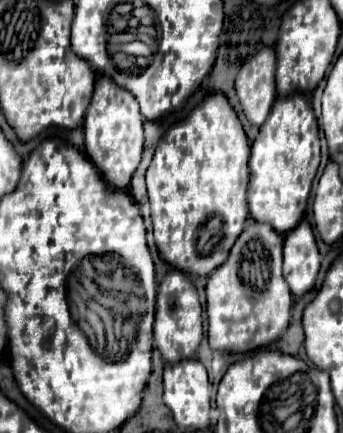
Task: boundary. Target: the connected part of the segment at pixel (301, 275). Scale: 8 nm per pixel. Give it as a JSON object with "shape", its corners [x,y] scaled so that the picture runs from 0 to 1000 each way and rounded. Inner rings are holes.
{"shape":[[[892,506],[828,550],[828,640],[857,681],[886,681],[921,654],[933,621],[933,580]]]}

